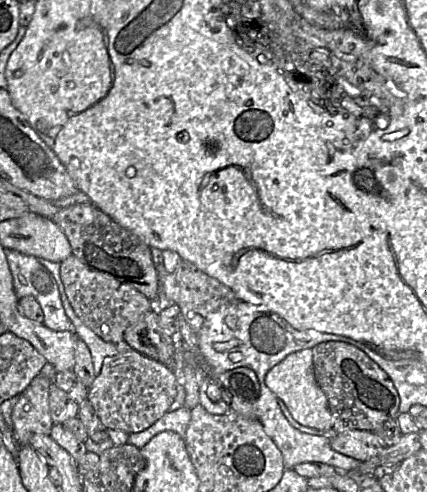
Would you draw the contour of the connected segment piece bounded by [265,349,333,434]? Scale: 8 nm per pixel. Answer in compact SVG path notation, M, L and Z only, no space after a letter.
M304 349L286 356L268 371L265 376L265 384L285 403L298 423L317 429L325 434L333 432L333 418L327 397L315 379L311 349Z

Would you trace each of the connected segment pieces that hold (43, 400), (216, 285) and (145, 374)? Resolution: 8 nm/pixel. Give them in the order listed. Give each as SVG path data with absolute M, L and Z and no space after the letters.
M36 376L19 395L12 410L13 435L20 446L29 445L34 435L50 435L54 425L49 409L52 381Z
M181 260L174 274L179 286L177 305L180 314L196 334L209 314L222 306L240 301L229 287L190 262Z
M136 351L106 357L100 373L88 388L87 400L107 429L128 434L146 430L168 412L178 387L178 377L171 367Z

